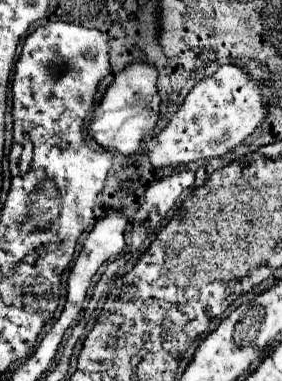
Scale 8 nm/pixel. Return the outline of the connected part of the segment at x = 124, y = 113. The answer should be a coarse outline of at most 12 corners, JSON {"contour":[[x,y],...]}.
{"contour":[[132,63],[92,115],[98,145],[134,155],[154,133],[156,69]]}

